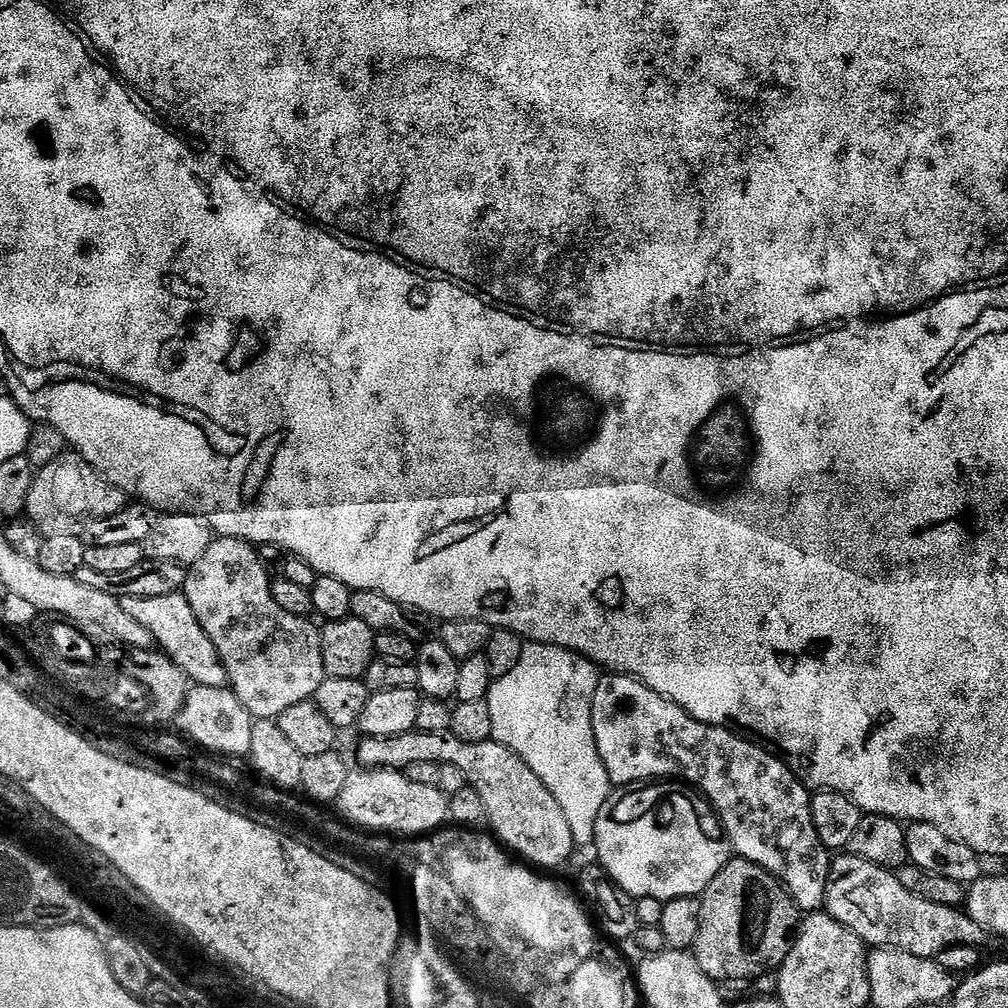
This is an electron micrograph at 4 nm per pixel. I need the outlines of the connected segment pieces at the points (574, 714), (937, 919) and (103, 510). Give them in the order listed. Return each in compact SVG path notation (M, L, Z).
M525 643L522 658L506 678L492 681L492 689L488 691L490 719L494 721L492 739L502 746L512 749L534 774L554 794L554 802L562 806L562 814L566 814L566 822L570 822L570 834L574 834L577 845L591 845L596 838L596 823L602 806L606 806L608 797L614 791L610 774L606 774L606 766L598 754L598 746L594 742L594 726L592 725L592 703L594 690L598 686L601 669L591 660L565 648L553 644Z
M840 854L833 859L824 902L829 916L842 922L842 926L858 934L858 938L872 948L897 948L906 954L914 954L918 958L930 960L950 946L965 944L980 948L983 940L986 940L986 933L982 930L982 926L978 926L978 922L971 920L960 908L938 906L934 902L914 898L914 894L910 894L910 890L902 886L900 877L895 871L878 866L874 862L866 862L851 854Z
M65 454L35 473L28 495L26 516L35 531L44 536L76 534L89 520L116 514L129 502L128 493L114 486L104 473L87 464L79 454Z

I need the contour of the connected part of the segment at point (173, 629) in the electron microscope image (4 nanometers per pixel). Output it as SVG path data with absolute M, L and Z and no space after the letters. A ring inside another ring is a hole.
M183 591L166 594L166 598L126 598L119 597L122 610L134 618L134 622L144 626L152 635L155 647L165 652L179 668L187 674L193 685L201 688L226 688L228 675L226 666L218 658L218 650L214 650L214 642L206 638L198 618L194 618L194 610L190 610L190 602L186 602Z

